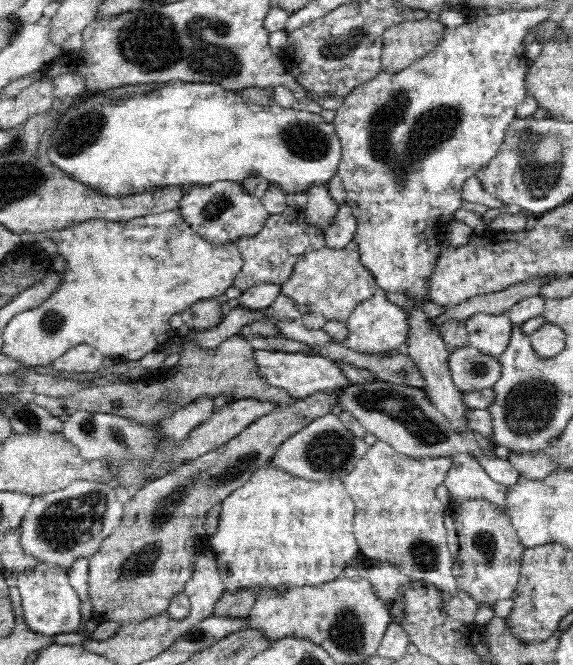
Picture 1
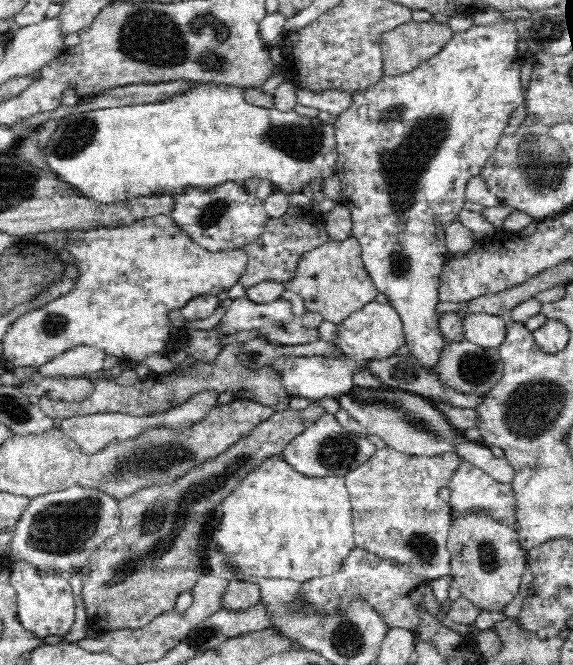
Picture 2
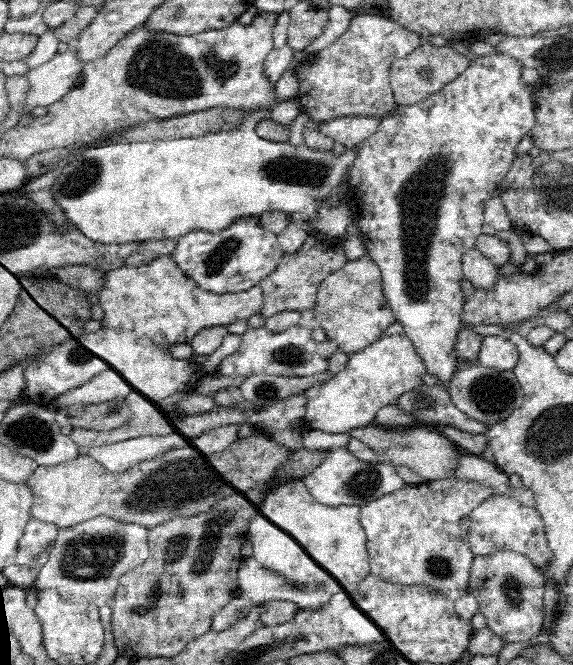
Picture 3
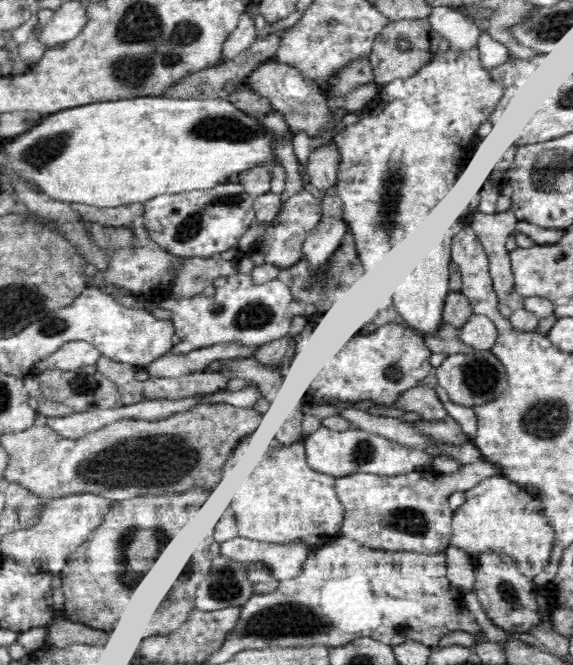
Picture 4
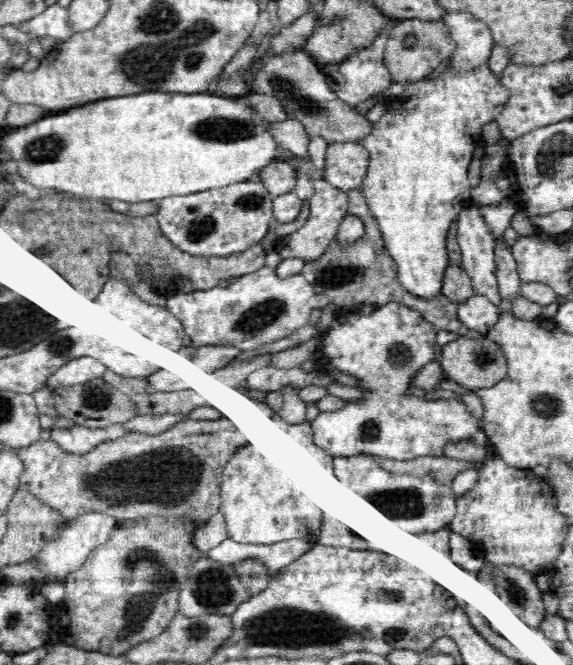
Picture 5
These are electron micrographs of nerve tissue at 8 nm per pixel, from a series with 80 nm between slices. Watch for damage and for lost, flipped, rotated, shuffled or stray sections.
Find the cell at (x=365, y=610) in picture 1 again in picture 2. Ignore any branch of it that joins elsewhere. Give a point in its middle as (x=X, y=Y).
(x=350, y=634)

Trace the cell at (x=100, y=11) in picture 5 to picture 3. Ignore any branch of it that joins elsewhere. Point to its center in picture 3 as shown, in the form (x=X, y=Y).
(x=50, y=84)

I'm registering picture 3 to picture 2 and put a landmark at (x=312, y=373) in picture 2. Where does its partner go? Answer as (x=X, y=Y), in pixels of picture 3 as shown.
(x=329, y=404)

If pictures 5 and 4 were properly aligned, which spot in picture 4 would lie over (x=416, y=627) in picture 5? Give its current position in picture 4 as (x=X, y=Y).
(x=426, y=623)

